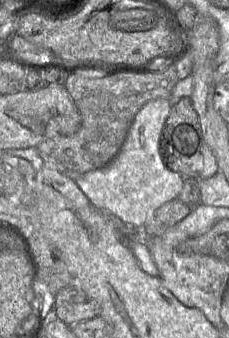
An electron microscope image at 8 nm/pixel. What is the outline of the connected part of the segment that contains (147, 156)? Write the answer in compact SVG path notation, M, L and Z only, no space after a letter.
M168 99L147 102L136 114L115 158L106 166L89 171L75 180L98 210L116 216L126 224L142 227L156 209L178 198L184 177L170 170L160 154L160 140L170 109Z

